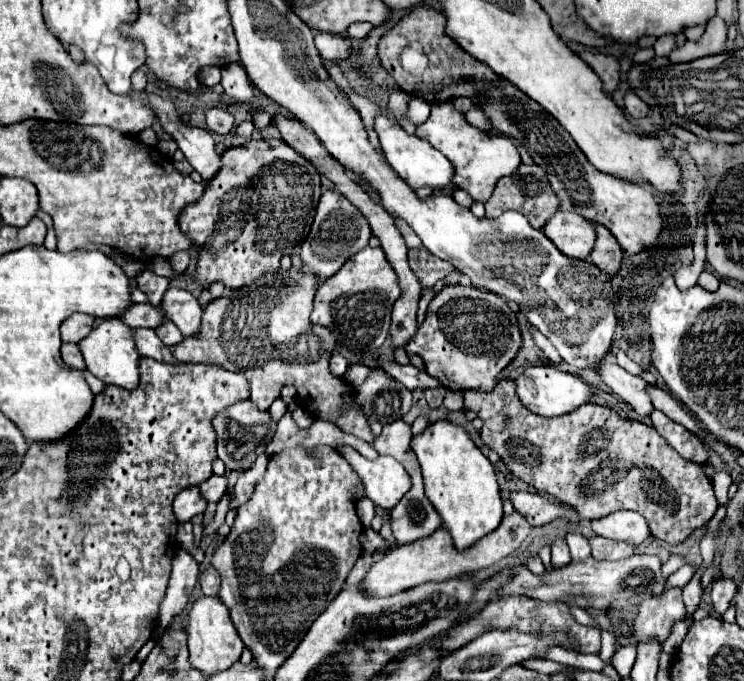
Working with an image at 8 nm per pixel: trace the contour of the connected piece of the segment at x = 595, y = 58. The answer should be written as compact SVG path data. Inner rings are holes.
M582 52L580 58L586 60L594 68L594 72L602 78L604 92L612 94L614 90L618 90L620 68L618 68L618 60L614 56L606 56L600 52Z

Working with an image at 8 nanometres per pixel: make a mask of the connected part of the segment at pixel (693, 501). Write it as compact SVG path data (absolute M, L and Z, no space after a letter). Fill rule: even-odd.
M500 380L492 392L468 390L464 396L466 408L484 420L480 432L484 444L500 454L512 474L572 506L582 518L634 510L646 518L654 538L680 544L716 514L718 502L704 468L684 460L652 426L624 420L614 410L590 402L558 418L536 416L522 406L512 380ZM532 444L540 462L534 468Z

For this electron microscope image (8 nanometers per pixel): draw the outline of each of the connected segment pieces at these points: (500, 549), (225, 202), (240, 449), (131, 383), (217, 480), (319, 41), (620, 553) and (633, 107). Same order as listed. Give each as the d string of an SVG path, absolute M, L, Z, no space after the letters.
M512 512L510 516L502 518L502 524L496 532L490 532L490 536L484 536L482 540L478 540L478 544L472 544L466 550L456 550L450 532L440 526L436 532L432 532L426 538L420 538L412 544L404 544L396 550L392 550L390 554L382 556L382 560L374 562L370 572L364 578L366 584L366 594L372 598L386 598L386 596L394 596L406 588L414 588L418 584L424 582L442 582L454 576L460 576L464 572L480 572L484 568L490 568L494 564L498 564L502 558L510 556L512 552L516 552L522 542L528 538L532 526L526 522L524 516L520 516L518 512Z
M278 138L250 140L224 152L222 162L224 166L218 176L206 182L204 196L184 208L180 216L180 228L194 240L196 248L200 250L196 282L208 288L212 282L220 280L226 288L236 290L252 284L268 272L278 272L282 254L294 254L294 248L298 248L308 236L322 190L318 170Z
M248 398L238 404L230 404L222 412L218 412L212 420L212 426L216 430L216 446L218 446L218 458L226 464L228 470L244 472L248 470L254 460L264 454L266 446L274 438L276 422L270 418L268 410L258 410L258 406Z
M110 318L110 320L104 320L98 328L94 328L90 332L90 336L86 336L82 342L78 342L78 346L86 360L86 370L90 370L90 374L100 378L104 384L122 386L126 390L134 390L138 386L140 354L134 344L134 328L130 328L128 324L124 324L118 318Z
M210 476L210 480L202 482L200 484L200 490L202 490L202 496L208 500L208 502L218 502L224 494L226 494L226 476Z
M316 32L314 42L316 42L316 48L320 50L320 56L324 60L346 60L354 52L352 40L348 40L342 34Z
M600 536L590 538L590 546L592 546L592 556L596 560L620 560L620 558L628 558L628 556L636 554L634 544L616 542L616 540L600 538Z
M628 92L624 100L626 100L626 112L632 118L644 118L648 114L648 104L644 100L640 100L634 92Z

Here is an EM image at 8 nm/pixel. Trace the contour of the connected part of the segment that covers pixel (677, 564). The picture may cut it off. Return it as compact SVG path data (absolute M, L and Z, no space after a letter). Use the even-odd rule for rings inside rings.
M671 555L662 566L662 579L667 579L672 573L676 572L686 564L685 558L680 555Z

